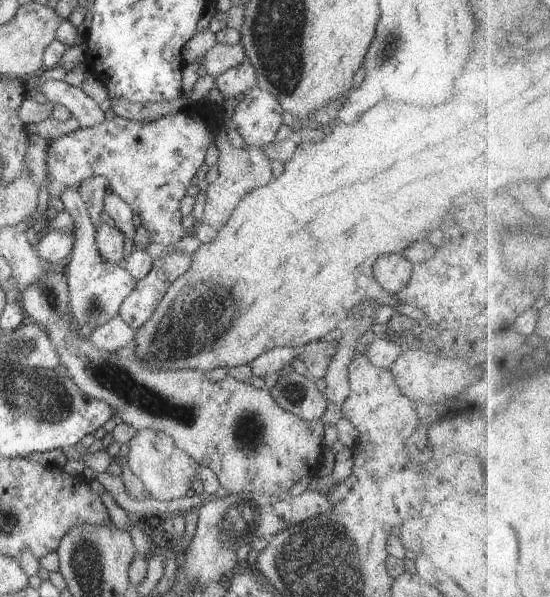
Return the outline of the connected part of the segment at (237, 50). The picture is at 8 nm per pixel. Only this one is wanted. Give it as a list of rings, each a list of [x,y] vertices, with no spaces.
[[[217,42],[208,52],[203,54],[201,64],[206,68],[208,75],[217,77],[246,59],[248,58],[241,44],[225,45]]]

